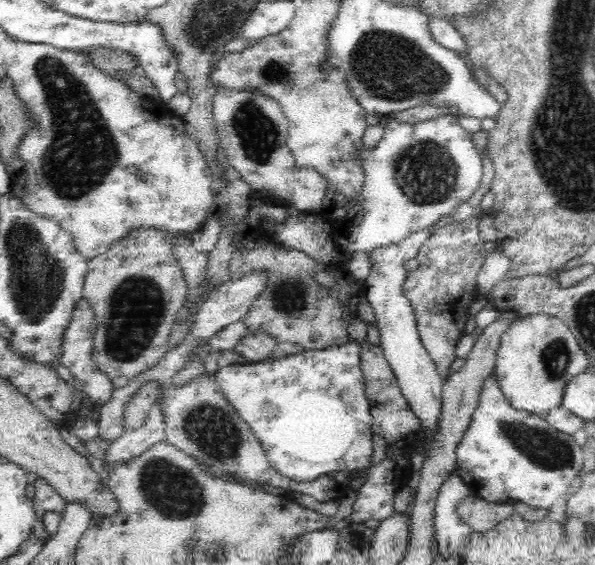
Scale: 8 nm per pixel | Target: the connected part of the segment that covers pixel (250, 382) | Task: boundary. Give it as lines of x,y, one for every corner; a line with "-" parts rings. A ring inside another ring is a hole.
360,343
310,349
288,359
264,360
251,364
232,364
217,371
216,380
228,401
237,410
264,448
269,465
277,473
296,482
308,482
333,471
360,471
372,455
371,414
361,373

